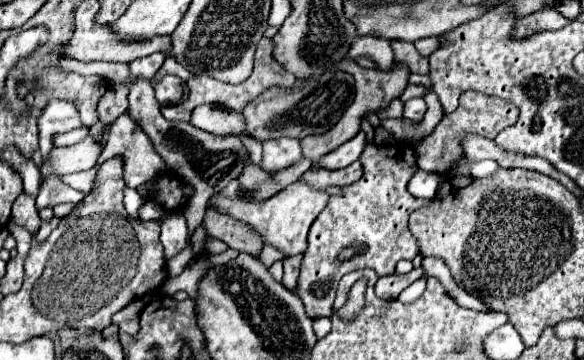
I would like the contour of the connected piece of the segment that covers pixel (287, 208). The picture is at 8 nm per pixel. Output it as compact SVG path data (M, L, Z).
M294 182L294 184L286 186L282 192L278 192L276 196L262 200L262 202L232 204L232 200L216 200L216 206L218 208L228 206L228 214L234 214L234 216L250 222L264 238L264 244L278 248L284 256L296 256L296 254L302 254L306 250L308 230L310 230L312 222L316 220L316 216L324 210L326 202L328 202L326 192L314 190L302 182Z

